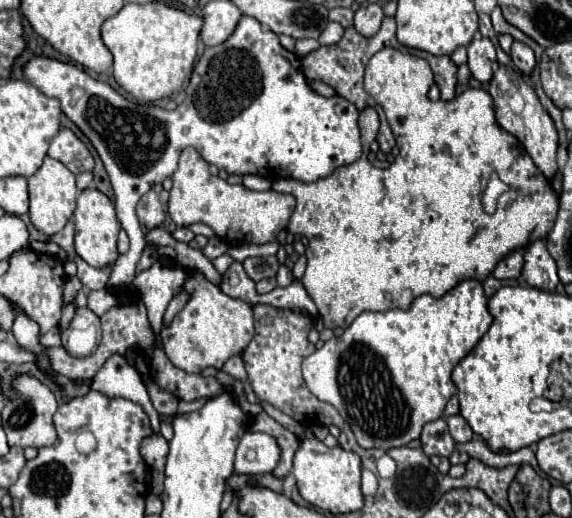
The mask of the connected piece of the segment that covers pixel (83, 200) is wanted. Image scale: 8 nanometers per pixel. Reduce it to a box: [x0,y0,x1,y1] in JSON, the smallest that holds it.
[73,189,121,269]

